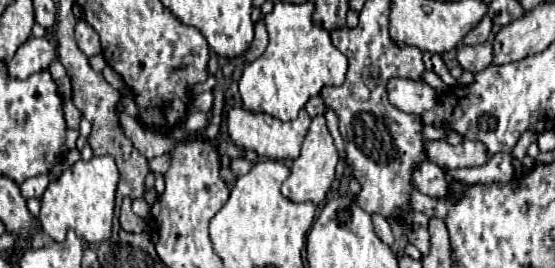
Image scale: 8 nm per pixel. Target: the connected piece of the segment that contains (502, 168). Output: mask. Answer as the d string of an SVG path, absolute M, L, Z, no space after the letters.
M496 153L488 163L480 167L468 167L468 169L454 169L448 171L454 179L460 179L468 185L474 183L508 183L515 177L512 166L512 153Z

